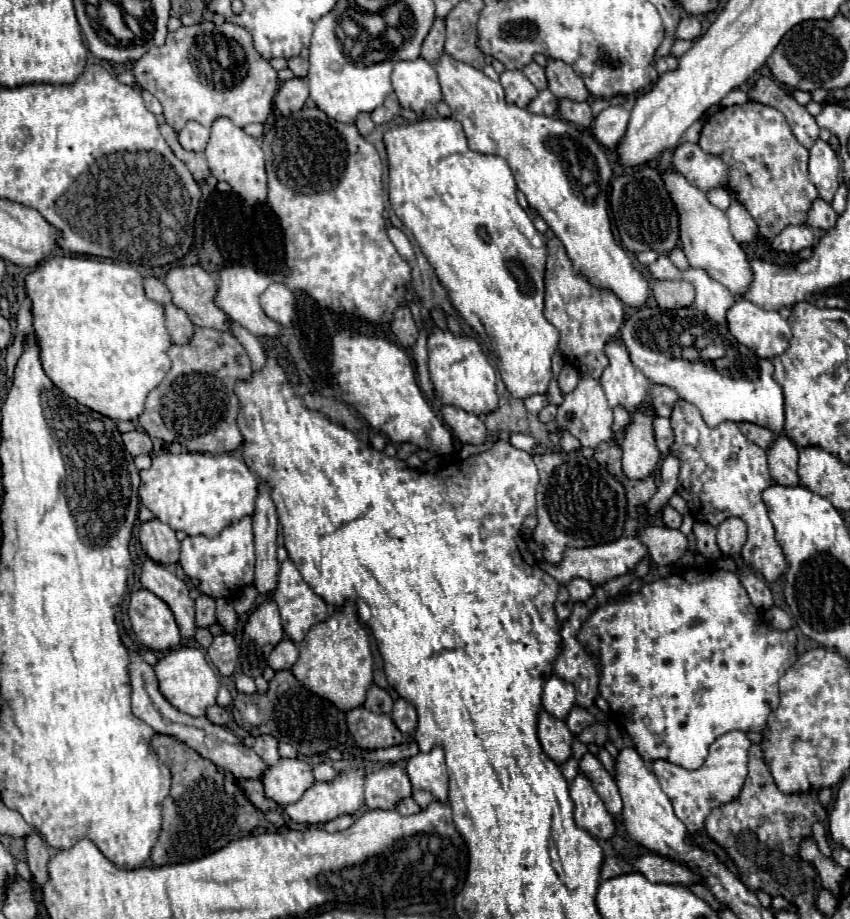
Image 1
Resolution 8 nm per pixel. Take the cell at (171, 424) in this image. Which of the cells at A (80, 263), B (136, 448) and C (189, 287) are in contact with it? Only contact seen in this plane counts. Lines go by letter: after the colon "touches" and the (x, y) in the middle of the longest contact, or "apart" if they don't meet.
A: touches (158, 384)
B: touches (147, 434)
C: touches (211, 328)

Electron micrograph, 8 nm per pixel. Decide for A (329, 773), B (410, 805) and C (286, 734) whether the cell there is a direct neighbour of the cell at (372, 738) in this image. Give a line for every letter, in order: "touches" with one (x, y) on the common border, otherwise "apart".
A: apart
B: apart
C: touches (348, 726)

